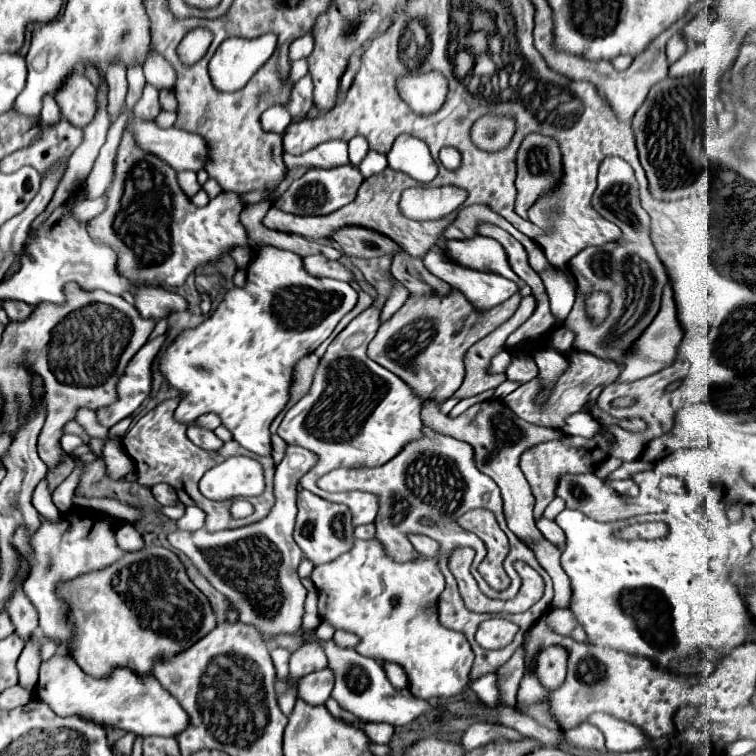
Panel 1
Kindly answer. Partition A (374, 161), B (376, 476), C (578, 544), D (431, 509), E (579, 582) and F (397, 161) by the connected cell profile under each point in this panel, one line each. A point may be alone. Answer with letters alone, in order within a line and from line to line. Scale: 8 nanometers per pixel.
A
B D
C E
F

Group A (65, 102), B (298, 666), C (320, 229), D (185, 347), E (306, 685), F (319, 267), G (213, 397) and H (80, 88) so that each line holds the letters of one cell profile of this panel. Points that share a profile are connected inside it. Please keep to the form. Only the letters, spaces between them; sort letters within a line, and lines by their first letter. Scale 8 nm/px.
A H
B
C
D G
E
F

